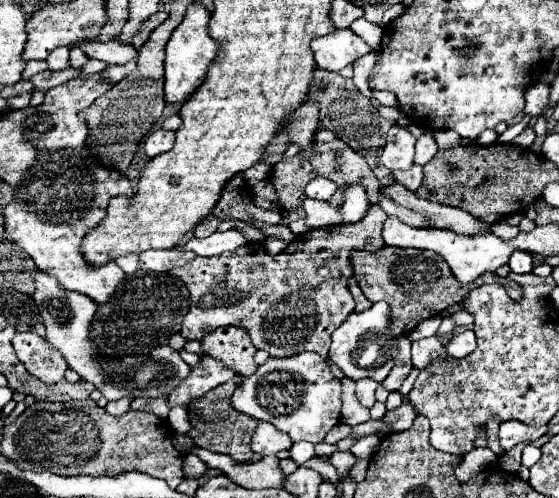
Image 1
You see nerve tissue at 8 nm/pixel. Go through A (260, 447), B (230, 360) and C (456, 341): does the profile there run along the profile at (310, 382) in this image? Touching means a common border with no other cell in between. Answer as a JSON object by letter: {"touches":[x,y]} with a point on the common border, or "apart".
{"A":{"touches":[278,429]},"B":{"touches":[252,373]},"C":"apart"}

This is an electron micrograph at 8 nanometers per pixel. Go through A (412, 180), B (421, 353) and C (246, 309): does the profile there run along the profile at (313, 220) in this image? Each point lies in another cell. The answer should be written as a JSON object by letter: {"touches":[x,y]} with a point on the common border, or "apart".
{"A":"apart","B":"apart","C":{"touches":[326,226]}}

